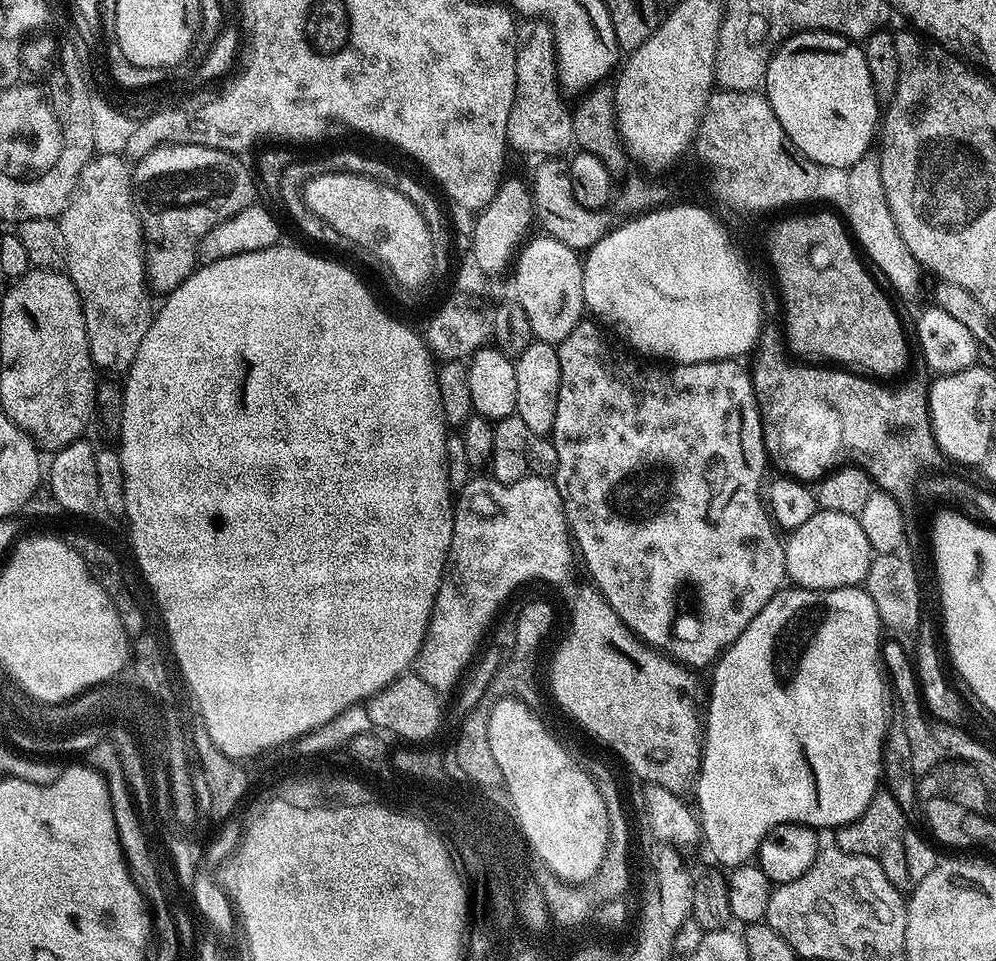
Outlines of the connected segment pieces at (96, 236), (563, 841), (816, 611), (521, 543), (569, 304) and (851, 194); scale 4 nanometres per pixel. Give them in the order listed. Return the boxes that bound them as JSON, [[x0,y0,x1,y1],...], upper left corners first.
[[58,154,150,373],[489,698,608,880],[694,586,886,870],[414,474,574,694],[510,234,586,346],[846,154,922,296]]

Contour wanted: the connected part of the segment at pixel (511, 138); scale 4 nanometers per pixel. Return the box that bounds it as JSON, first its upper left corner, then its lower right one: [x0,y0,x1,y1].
[506,18,573,158]

